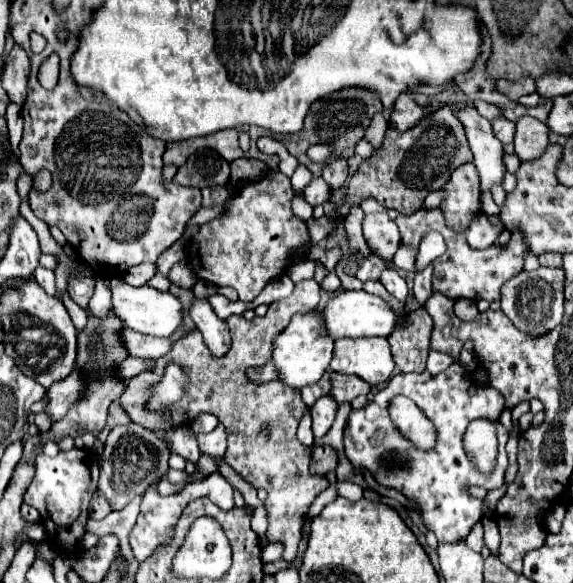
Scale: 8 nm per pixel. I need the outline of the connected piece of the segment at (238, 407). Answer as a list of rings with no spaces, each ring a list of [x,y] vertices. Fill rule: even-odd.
[[[302,280],[294,286],[294,292],[288,298],[276,300],[268,306],[264,318],[246,320],[244,316],[230,316],[228,326],[232,334],[232,348],[222,358],[212,358],[208,348],[202,342],[202,334],[198,330],[174,342],[172,352],[164,358],[156,360],[154,372],[142,372],[130,380],[130,386],[120,396],[120,404],[128,414],[130,422],[140,424],[152,432],[166,430],[166,422],[162,414],[152,412],[148,408],[148,400],[152,396],[154,384],[162,380],[164,366],[174,362],[188,374],[188,384],[182,400],[168,406],[170,418],[174,426],[190,424],[200,412],[208,412],[220,418],[228,434],[228,450],[224,460],[250,484],[262,486],[268,490],[268,498],[264,502],[268,514],[268,542],[278,542],[284,546],[282,558],[292,562],[296,558],[300,530],[304,522],[304,514],[308,512],[314,498],[324,492],[330,484],[326,476],[310,474],[310,448],[300,444],[296,438],[296,426],[300,416],[308,410],[302,402],[300,392],[286,388],[286,384],[258,384],[248,378],[248,368],[262,368],[270,362],[270,352],[274,348],[274,336],[286,328],[290,318],[298,312],[306,314],[316,310],[320,300],[320,286],[316,280]]]

